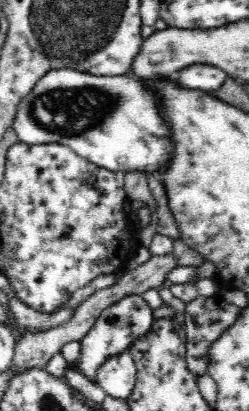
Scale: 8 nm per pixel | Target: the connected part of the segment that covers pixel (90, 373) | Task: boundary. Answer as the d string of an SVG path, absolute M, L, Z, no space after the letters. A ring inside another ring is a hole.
M139 294L124 297L112 304L111 307L104 309L90 332L83 339L80 339L79 364L81 364L81 374L90 382L96 382L100 366L105 364L110 356L128 350L135 339L152 329L155 320L152 314L153 310Z

